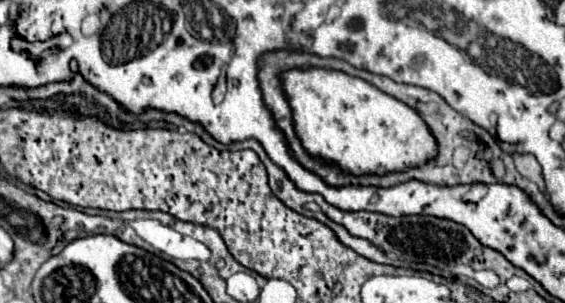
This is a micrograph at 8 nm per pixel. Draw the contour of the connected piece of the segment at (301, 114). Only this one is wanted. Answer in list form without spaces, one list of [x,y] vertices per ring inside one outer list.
[[[322,68],[290,70],[284,76],[284,92],[292,106],[296,132],[306,150],[312,156],[338,164],[342,170],[350,174],[402,172],[410,166],[420,166],[436,156],[436,140],[418,116],[418,112],[412,110],[408,104],[390,98],[388,94],[382,94],[382,90],[370,86],[368,82],[362,82],[360,78],[350,78],[348,74]]]

